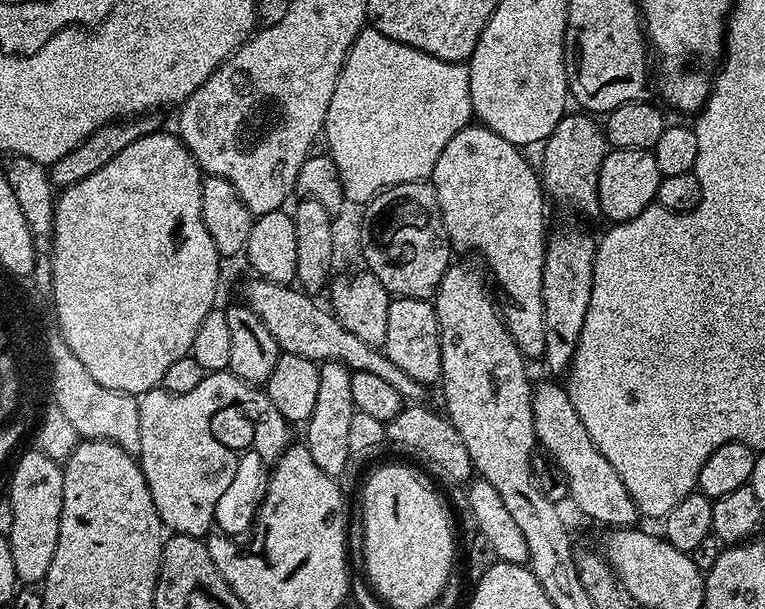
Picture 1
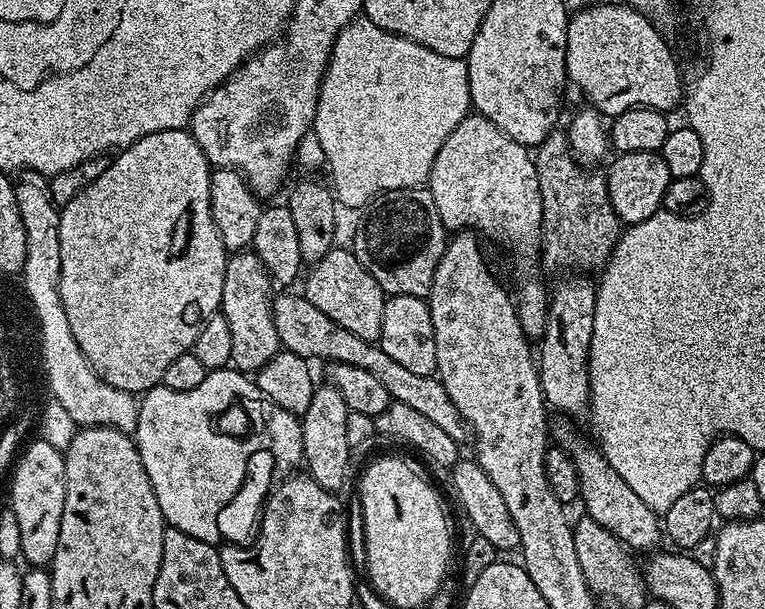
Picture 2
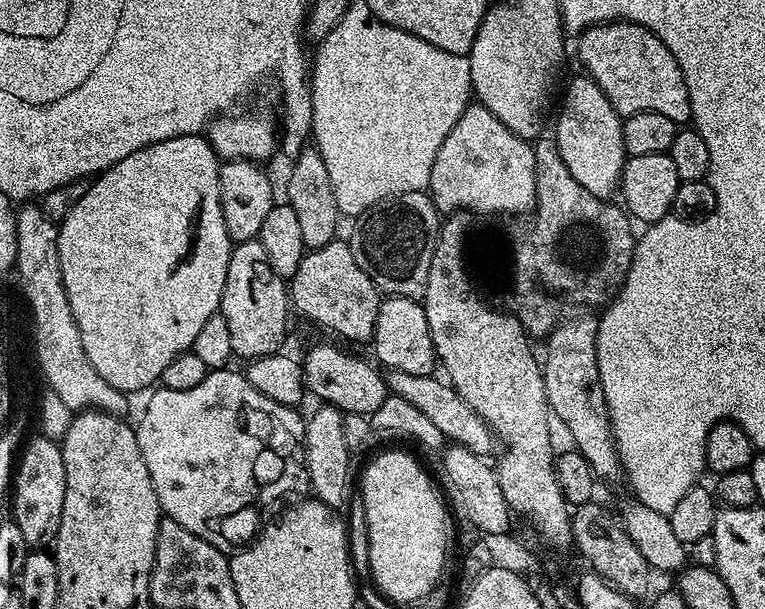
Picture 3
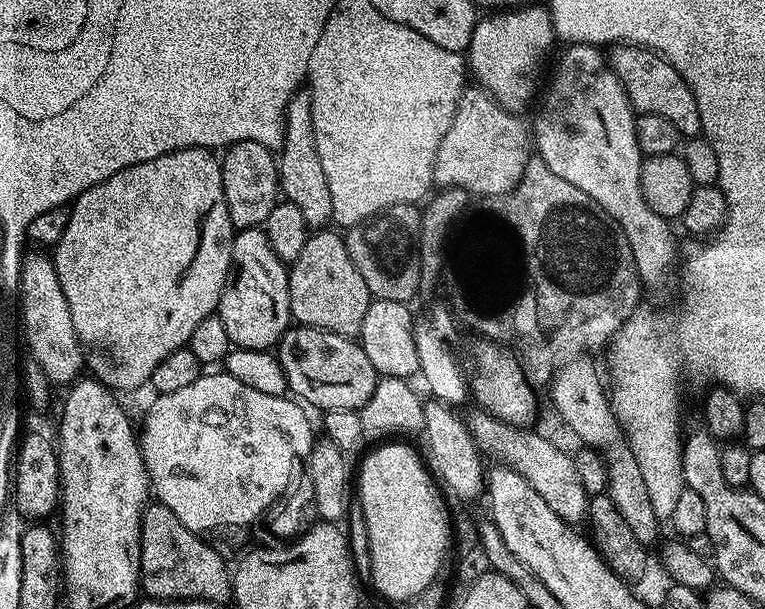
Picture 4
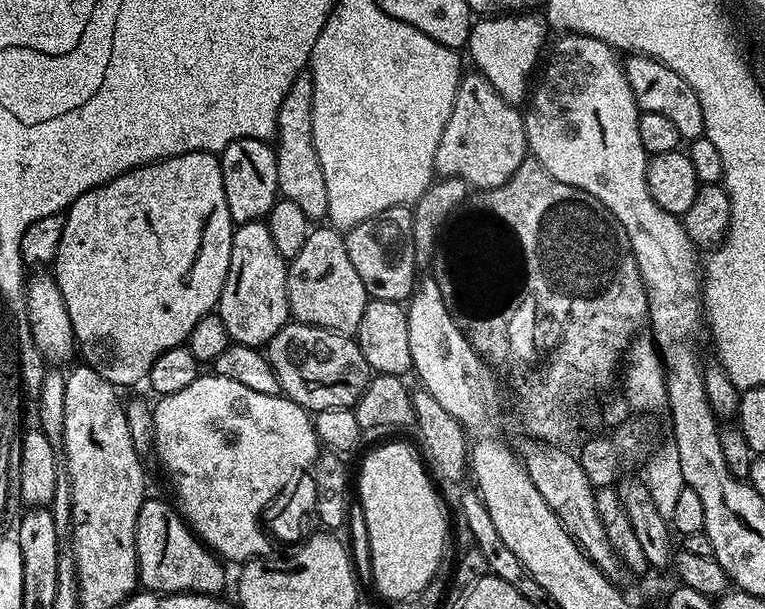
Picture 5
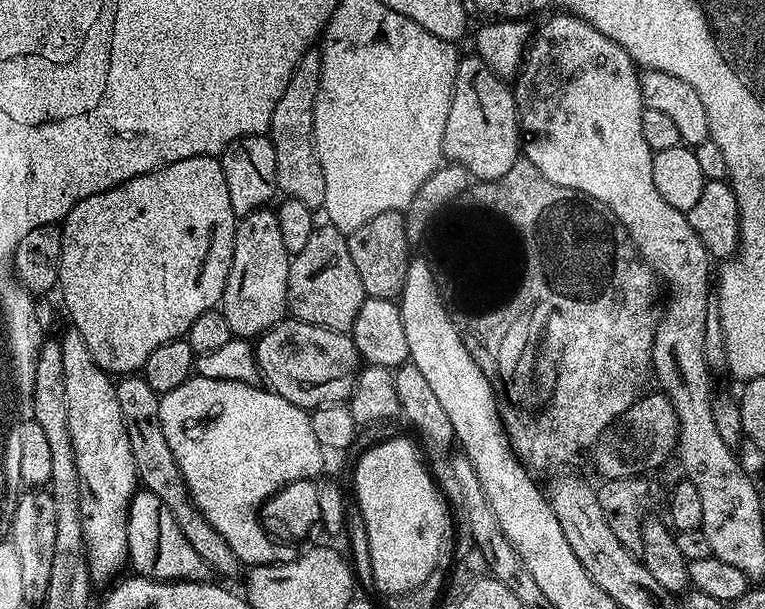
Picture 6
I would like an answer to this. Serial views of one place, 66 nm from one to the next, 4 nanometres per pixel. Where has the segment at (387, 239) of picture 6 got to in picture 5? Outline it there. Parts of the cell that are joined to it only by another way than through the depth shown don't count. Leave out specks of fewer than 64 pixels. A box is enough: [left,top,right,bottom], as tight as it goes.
[343,204,418,302]

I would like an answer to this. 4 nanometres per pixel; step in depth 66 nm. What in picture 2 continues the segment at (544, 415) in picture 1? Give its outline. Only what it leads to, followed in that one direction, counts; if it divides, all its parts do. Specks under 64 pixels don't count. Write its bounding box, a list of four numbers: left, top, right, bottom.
[550,419,662,552]

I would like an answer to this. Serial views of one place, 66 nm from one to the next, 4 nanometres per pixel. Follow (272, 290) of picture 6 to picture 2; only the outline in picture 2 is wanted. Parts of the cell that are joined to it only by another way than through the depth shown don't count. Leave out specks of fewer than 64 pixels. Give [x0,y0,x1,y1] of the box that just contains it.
[220,250,282,374]

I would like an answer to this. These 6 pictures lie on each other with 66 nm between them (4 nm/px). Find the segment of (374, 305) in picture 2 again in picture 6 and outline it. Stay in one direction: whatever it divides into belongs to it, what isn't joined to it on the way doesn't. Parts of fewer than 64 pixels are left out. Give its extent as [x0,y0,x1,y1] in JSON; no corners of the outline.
[288,226,365,333]

